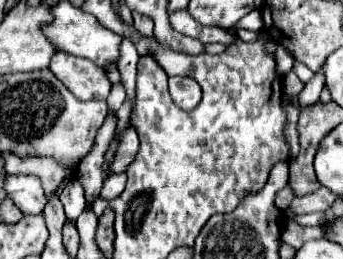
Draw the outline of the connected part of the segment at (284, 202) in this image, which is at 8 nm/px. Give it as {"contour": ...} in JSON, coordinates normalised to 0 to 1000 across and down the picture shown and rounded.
{"contour":[[[834,714],[810,749],[802,772],[805,795],[819,807],[831,811],[845,795],[845,784],[857,768],[857,749],[843,722],[843,714]]]}

